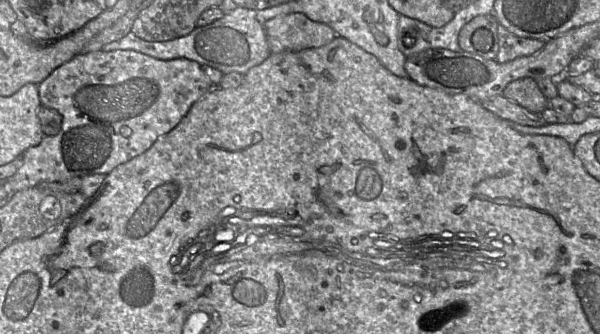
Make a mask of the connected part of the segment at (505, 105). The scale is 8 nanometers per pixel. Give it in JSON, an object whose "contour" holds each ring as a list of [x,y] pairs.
{"contour":[[[499,95],[489,101],[480,103],[497,117],[508,122],[530,127],[547,125],[541,113],[532,112],[516,102],[507,99],[504,95]]]}

